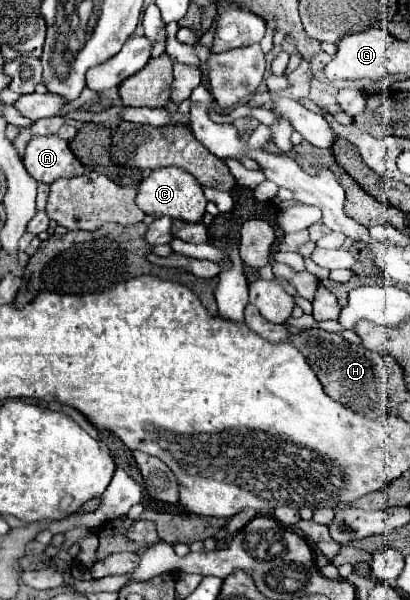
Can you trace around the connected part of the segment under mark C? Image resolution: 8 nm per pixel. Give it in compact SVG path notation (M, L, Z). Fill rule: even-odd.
M176 166L156 168L156 170L150 172L148 178L142 180L138 194L136 194L136 206L144 214L150 214L154 218L170 216L170 218L178 218L178 220L184 220L184 222L198 222L204 216L206 204L208 204L202 190L204 188L196 182L196 178L188 172L184 172L182 168L176 168Z

